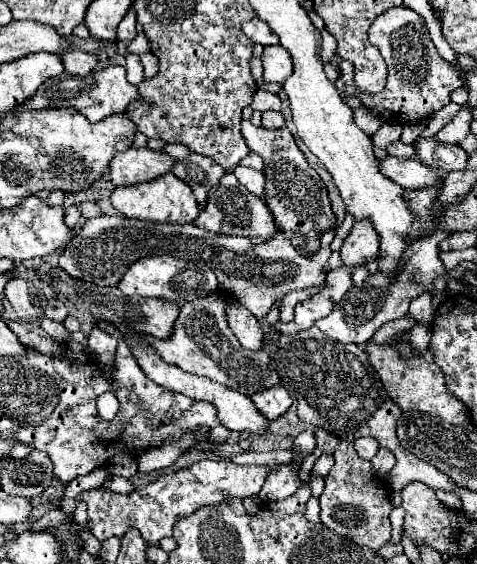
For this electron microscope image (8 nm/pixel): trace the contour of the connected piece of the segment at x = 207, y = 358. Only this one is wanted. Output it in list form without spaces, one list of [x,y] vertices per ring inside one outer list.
[[[219,290],[211,292],[211,296],[183,304],[171,338],[159,340],[153,336],[143,336],[143,340],[151,348],[155,348],[161,354],[161,358],[167,360],[169,364],[175,364],[189,374],[199,374],[209,380],[215,380],[221,386],[243,392],[245,396],[251,396],[263,388],[279,384],[279,376],[271,368],[267,354],[263,350],[259,352],[245,350],[235,338],[235,334],[229,330],[225,318],[225,300],[221,298]]]

